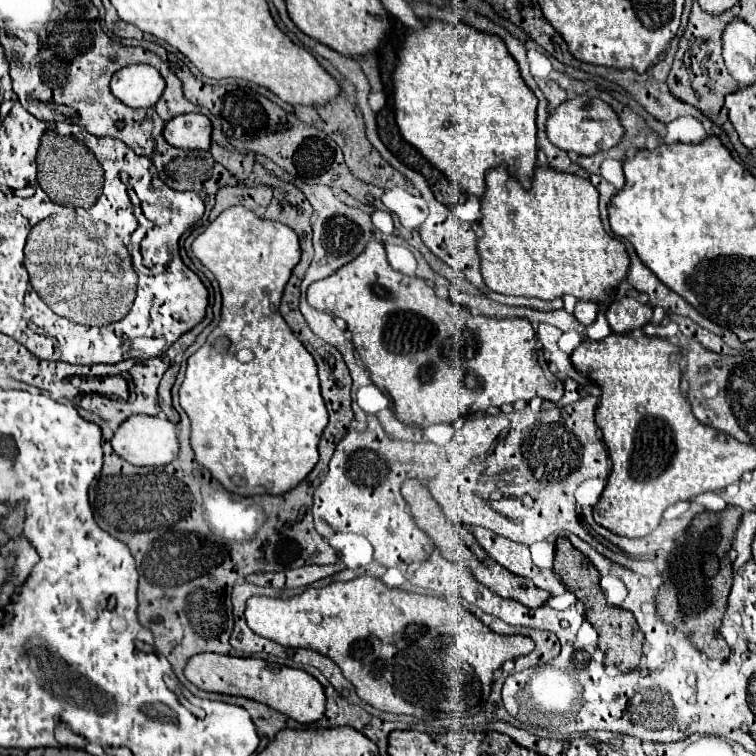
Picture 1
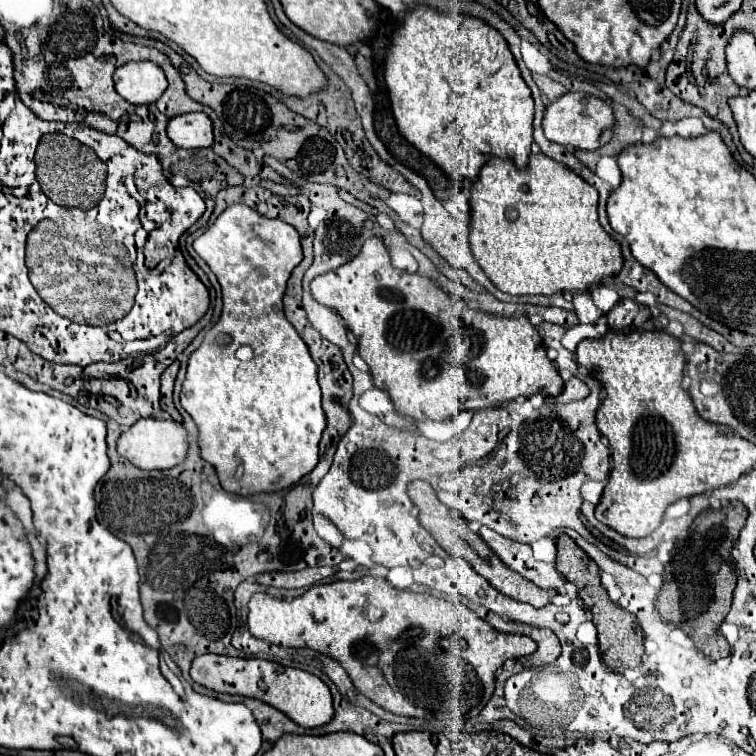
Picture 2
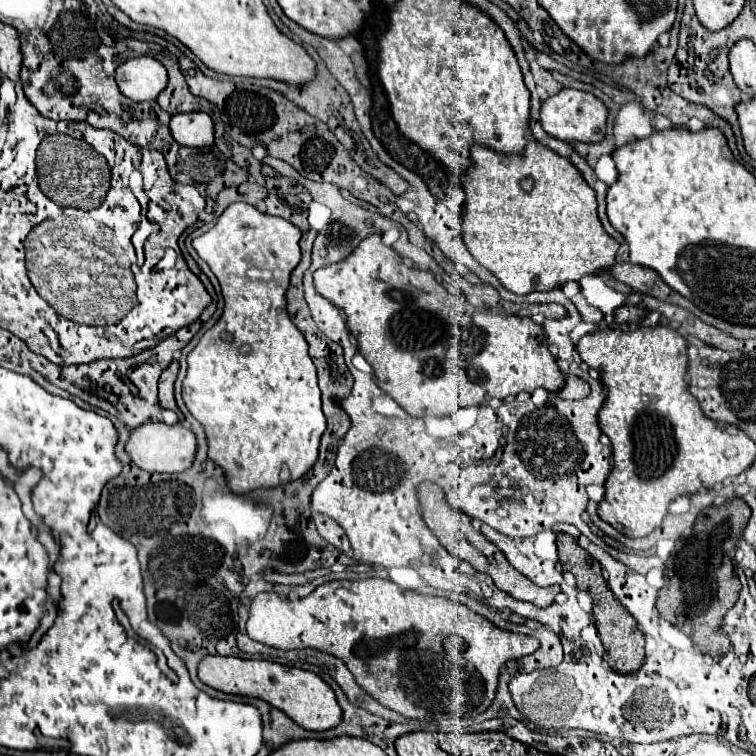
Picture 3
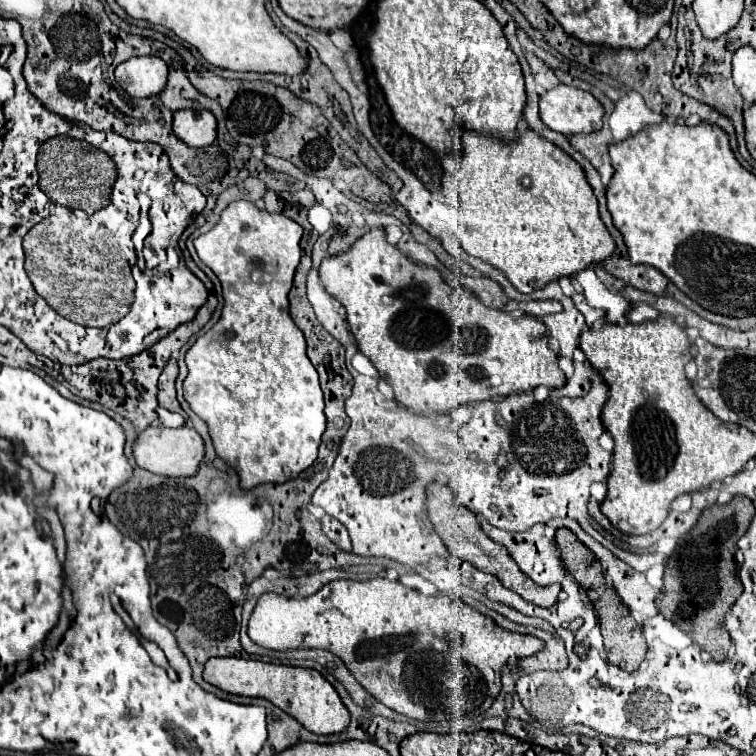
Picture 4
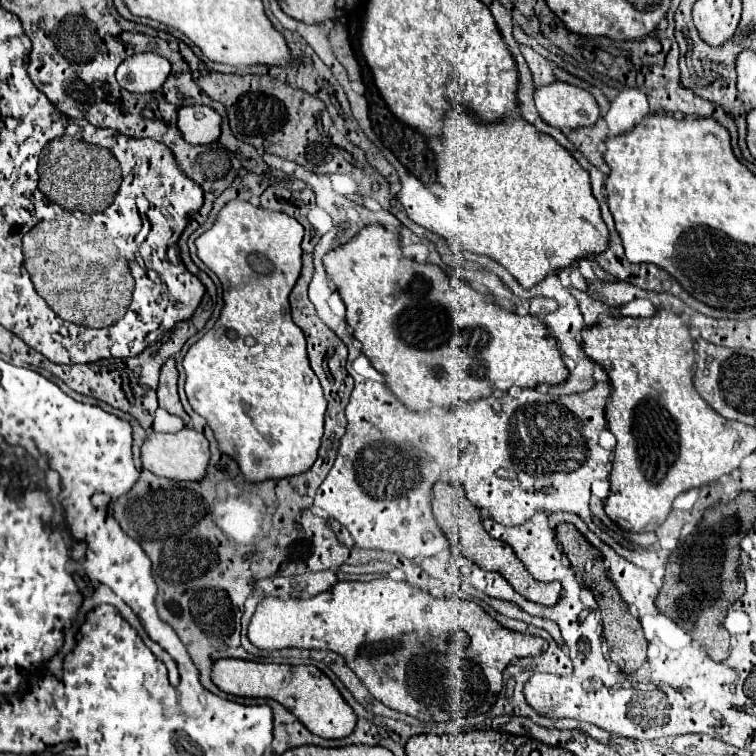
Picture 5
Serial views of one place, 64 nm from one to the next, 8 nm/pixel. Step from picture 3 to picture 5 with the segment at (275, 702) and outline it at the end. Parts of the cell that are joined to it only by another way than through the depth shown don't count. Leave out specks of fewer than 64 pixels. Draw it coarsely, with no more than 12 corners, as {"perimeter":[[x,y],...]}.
{"perimeter":[[218,660],[228,694],[272,698],[312,734],[354,732],[358,716],[316,666]]}

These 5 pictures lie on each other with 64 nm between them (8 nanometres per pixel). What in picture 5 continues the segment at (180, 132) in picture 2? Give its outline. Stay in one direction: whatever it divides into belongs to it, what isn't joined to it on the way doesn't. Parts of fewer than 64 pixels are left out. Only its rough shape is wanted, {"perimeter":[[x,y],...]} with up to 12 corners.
{"perimeter":[[210,106],[178,108],[190,144],[220,138],[220,114]]}

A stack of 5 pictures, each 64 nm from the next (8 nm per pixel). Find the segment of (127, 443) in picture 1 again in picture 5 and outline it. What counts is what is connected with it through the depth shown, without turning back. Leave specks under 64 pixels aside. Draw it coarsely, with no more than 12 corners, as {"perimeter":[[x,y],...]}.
{"perimeter":[[182,428],[152,432],[142,446],[150,472],[194,482],[206,476],[210,444]]}

